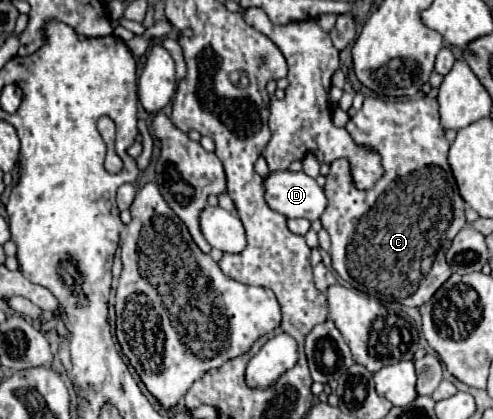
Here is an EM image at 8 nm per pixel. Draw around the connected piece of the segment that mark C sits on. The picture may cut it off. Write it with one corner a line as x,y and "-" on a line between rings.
423,95
421,99
381,99
367,97
363,107
347,121
349,135
359,147
375,149
381,155
383,177
371,189
357,189
351,177
349,159
331,163
325,183
329,205
323,213
323,229
331,235
333,269
355,289
381,299
383,303
401,303
407,307
421,307
431,301
433,293
451,277
445,253
453,237
467,225
463,213
453,211
453,193
457,191
447,153
449,141
439,123
439,103

